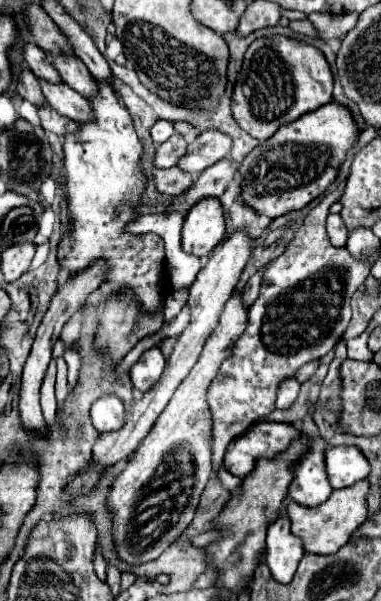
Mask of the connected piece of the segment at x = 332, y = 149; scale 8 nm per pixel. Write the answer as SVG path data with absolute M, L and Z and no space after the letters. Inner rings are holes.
M330 102L308 116L300 116L300 120L294 120L292 124L284 124L272 140L258 144L240 162L240 198L256 214L264 214L272 220L292 210L302 210L334 182L338 168L344 162L346 152L358 140L358 134L360 130L352 114L336 102Z

